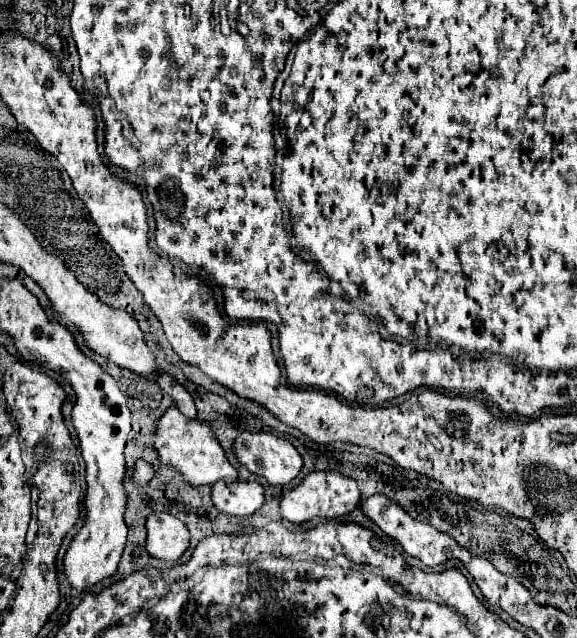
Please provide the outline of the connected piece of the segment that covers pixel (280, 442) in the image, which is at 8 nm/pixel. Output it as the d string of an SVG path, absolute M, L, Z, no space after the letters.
M242 432L234 442L236 458L270 484L290 484L302 470L298 450L284 438L266 432Z

